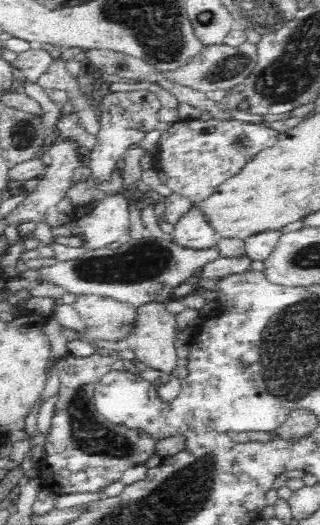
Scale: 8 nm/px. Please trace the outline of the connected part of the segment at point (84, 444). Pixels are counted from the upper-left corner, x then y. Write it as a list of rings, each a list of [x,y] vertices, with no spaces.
[[[66,355],[57,359],[60,384],[51,425],[44,445],[46,456],[38,465],[38,477],[44,488],[56,496],[72,493],[97,493],[119,481],[123,473],[135,465],[142,465],[154,455],[157,440],[140,429],[128,429],[106,421],[94,405],[93,393],[102,376],[109,371],[125,371],[142,376],[154,385],[155,392],[164,400],[176,397],[181,380],[173,374],[152,369],[137,360],[123,360],[117,355]]]

